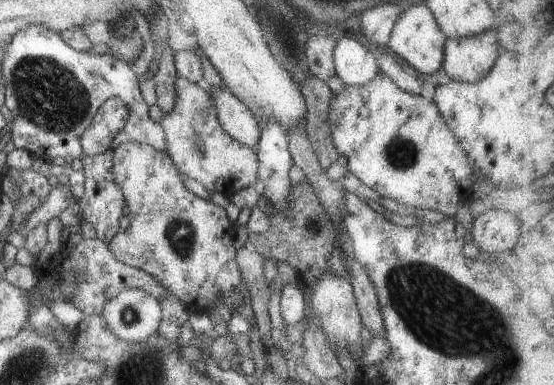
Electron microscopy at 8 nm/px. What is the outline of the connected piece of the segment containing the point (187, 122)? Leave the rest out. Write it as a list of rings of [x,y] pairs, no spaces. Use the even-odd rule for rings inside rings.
[[[177,76],[174,81],[174,106],[163,113],[159,125],[163,128],[166,153],[177,171],[201,183],[210,193],[219,191],[225,197],[257,179],[258,159],[253,148],[237,143],[218,122],[210,94],[202,84]]]

